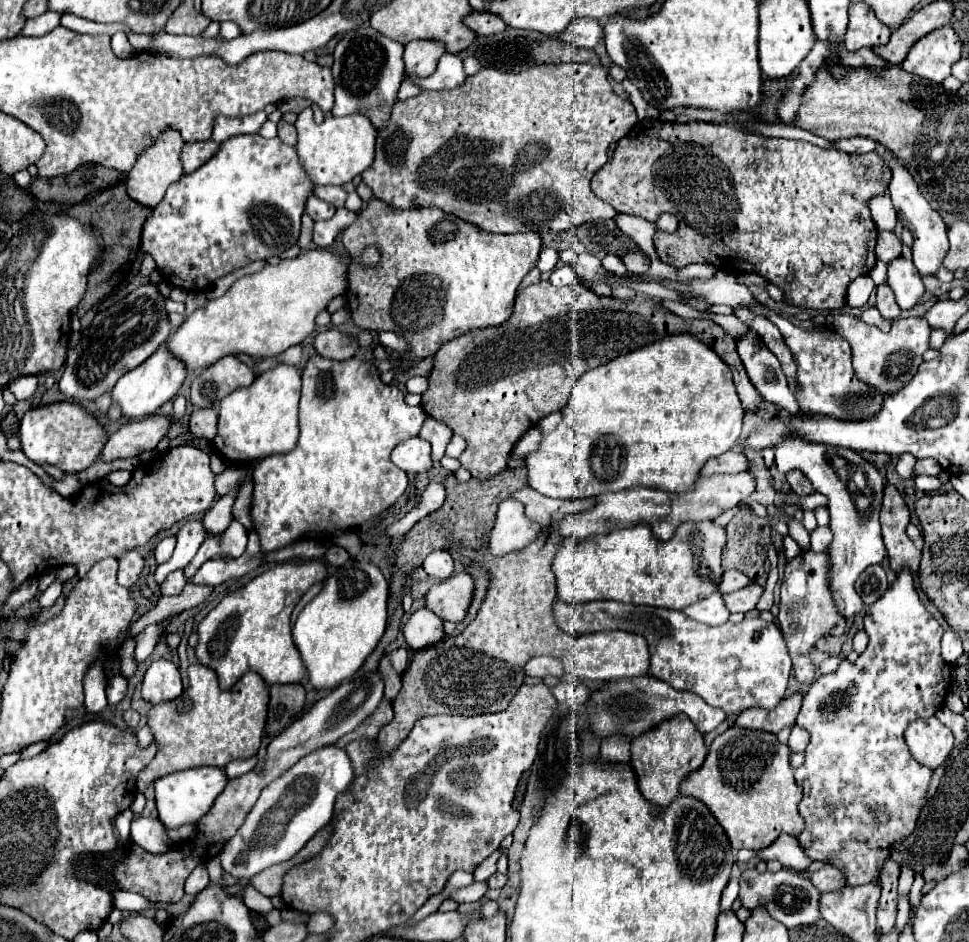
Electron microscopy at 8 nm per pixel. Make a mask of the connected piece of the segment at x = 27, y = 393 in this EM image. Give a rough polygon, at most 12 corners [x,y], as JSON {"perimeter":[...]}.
{"perimeter":[[20,376],[8,384],[18,400],[32,398],[37,376]]}

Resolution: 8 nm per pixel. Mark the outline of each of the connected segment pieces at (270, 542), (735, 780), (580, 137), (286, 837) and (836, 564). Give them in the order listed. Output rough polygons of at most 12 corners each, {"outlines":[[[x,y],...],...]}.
{"outlines":[[[368,360],[302,372],[300,438],[254,468],[262,550],[390,508],[422,406]],[[728,728],[680,794],[734,850],[798,836],[790,748]],[[604,66],[482,68],[394,104],[362,174],[486,232],[616,210],[638,122]],[[336,744],[262,790],[220,852],[248,884],[330,822],[356,772]],[[774,444],[778,472],[800,470],[828,496],[830,592],[864,608],[854,582],[886,556],[884,478],[848,448]]]}

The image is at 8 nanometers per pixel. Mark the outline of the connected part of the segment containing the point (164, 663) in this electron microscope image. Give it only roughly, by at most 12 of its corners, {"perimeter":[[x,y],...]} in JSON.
{"perimeter":[[156,660],[144,674],[142,698],[150,704],[182,694],[180,670]]}

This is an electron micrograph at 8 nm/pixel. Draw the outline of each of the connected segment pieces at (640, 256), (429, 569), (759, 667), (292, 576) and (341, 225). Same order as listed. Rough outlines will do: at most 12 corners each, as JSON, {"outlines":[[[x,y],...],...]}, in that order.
{"outlines":[[[644,252],[622,256],[626,268],[644,274],[650,268],[650,258]],[[446,550],[428,554],[422,568],[430,578],[446,580],[454,560]],[[556,600],[570,636],[642,634],[652,676],[726,716],[774,710],[778,624],[678,610]],[[320,562],[274,564],[198,624],[196,658],[230,690],[306,668],[290,616]],[[338,208],[314,224],[316,248],[330,248],[336,236],[356,220],[356,212]]]}

